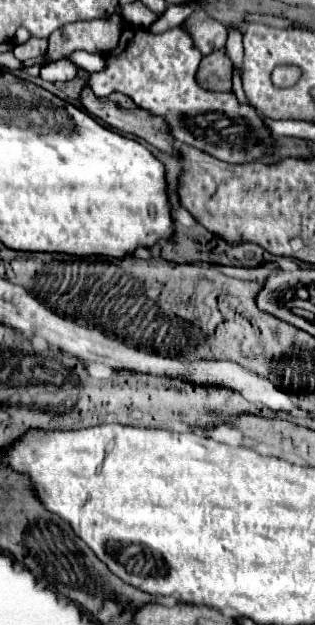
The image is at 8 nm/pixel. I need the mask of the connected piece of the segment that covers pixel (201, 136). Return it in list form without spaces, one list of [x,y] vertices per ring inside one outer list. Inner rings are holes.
[[[183,25],[167,29],[165,33],[151,33],[143,27],[125,27],[119,45],[103,57],[107,67],[89,73],[85,81],[87,87],[99,97],[107,97],[115,91],[131,97],[137,107],[153,117],[161,117],[175,141],[201,149],[225,163],[257,163],[273,153],[273,135],[255,107],[239,103],[233,91],[217,93],[199,85],[197,69],[203,55]]]

